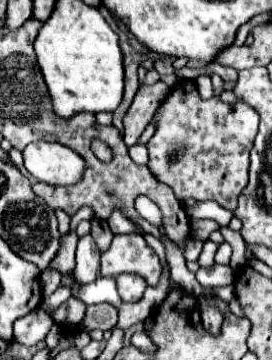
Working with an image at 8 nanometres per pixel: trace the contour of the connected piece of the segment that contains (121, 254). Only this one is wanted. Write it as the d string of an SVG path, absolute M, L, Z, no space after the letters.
M116 234L110 248L102 254L102 276L118 276L122 272L142 274L150 286L160 280L162 264L140 234Z

